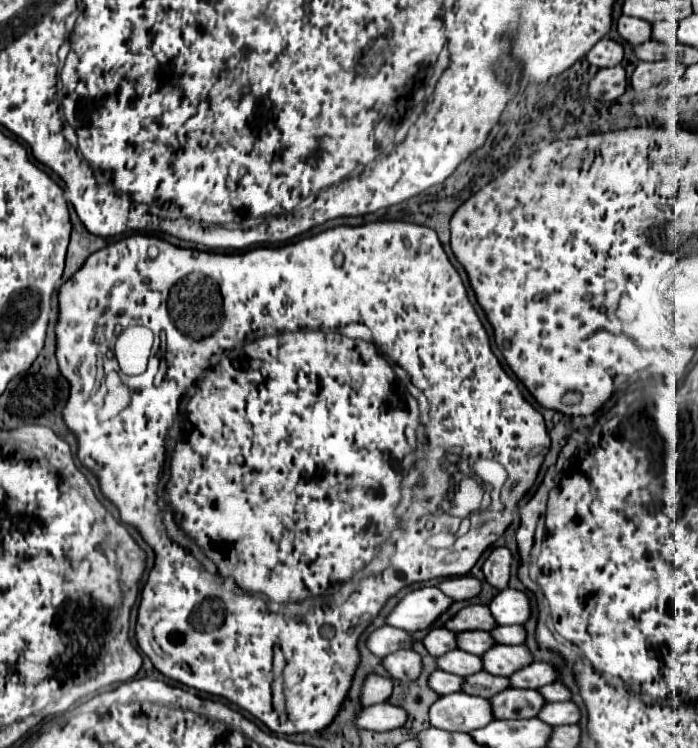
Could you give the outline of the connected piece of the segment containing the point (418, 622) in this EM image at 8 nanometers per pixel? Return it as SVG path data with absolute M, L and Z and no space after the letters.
M419 588L409 592L389 614L387 624L403 628L407 632L427 630L449 606L453 600L437 588Z

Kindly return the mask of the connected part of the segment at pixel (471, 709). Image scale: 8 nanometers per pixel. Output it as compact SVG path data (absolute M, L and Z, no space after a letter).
M465 692L441 696L429 710L431 726L447 732L473 732L495 720L491 702Z

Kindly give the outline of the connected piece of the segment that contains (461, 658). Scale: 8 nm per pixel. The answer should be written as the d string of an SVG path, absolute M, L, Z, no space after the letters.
M451 650L445 656L437 658L437 664L439 664L441 670L457 674L457 676L463 676L463 678L483 670L481 658L475 656L475 654L469 654L465 650Z

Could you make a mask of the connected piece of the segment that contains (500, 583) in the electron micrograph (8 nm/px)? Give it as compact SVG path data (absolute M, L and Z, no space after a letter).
M495 548L483 564L485 580L499 590L507 588L507 582L511 578L511 560L513 556L509 548Z

